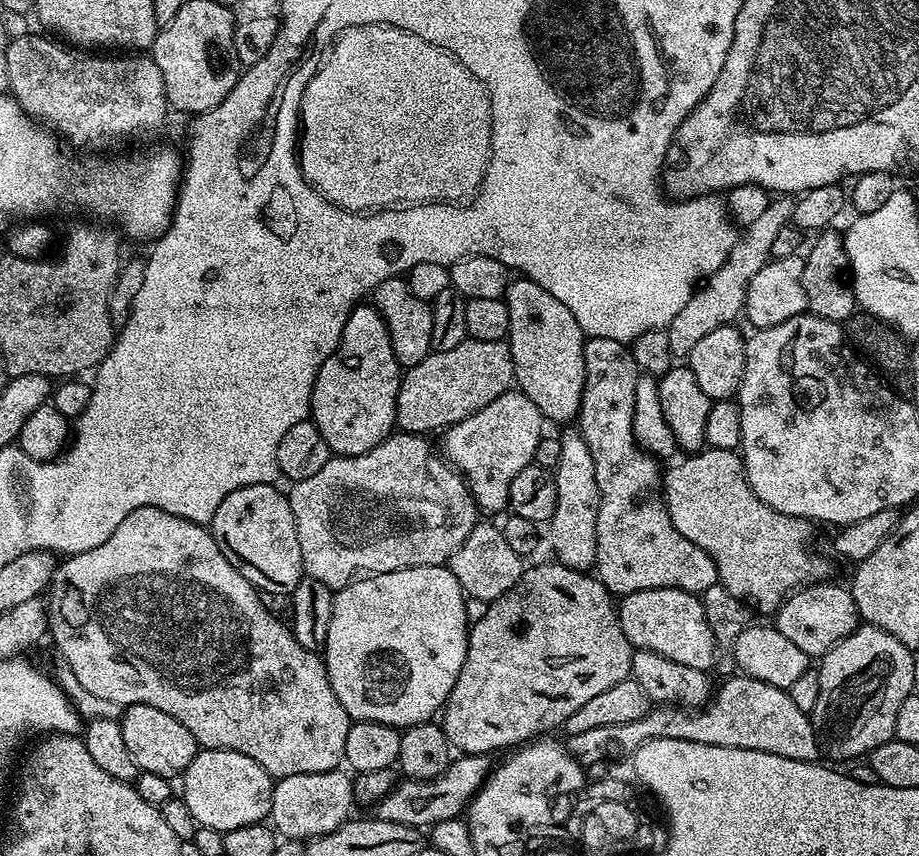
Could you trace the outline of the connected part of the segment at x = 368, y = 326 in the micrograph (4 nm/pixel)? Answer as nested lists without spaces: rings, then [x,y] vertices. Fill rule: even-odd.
[[[371,303],[357,304],[346,318],[340,345],[336,347],[334,354],[330,354],[330,358],[322,360],[322,370],[318,370],[318,378],[312,391],[310,419],[318,426],[322,438],[326,438],[329,453],[337,456],[366,454],[374,450],[374,446],[378,446],[386,437],[393,435],[397,427],[395,406],[401,375],[400,363],[398,358],[394,358],[394,350],[390,346],[390,330],[382,314]]]

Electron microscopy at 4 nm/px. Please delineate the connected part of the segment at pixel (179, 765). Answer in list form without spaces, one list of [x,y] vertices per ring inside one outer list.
[[[129,704],[123,712],[124,716],[119,717],[122,738],[137,769],[169,778],[183,777],[198,751],[194,734],[190,734],[190,730],[186,730],[186,726],[178,722],[178,718],[170,718],[170,714],[165,714],[163,710],[154,710],[154,706]]]

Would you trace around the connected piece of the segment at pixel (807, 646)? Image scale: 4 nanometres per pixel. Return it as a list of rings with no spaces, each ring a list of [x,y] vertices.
[[[821,582],[810,584],[791,594],[785,595],[784,608],[777,607],[774,612],[774,627],[786,634],[809,658],[823,657],[825,651],[837,640],[845,640],[849,632],[858,626],[856,603],[851,591],[840,584]]]

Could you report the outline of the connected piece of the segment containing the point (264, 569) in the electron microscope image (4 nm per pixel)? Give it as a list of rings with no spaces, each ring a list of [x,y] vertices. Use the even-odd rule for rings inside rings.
[[[276,484],[242,486],[234,494],[222,498],[222,506],[214,514],[210,531],[218,550],[226,554],[226,562],[242,574],[261,593],[273,592],[287,597],[296,589],[306,573],[302,562],[302,546],[298,546],[298,530],[294,526],[294,510]]]

